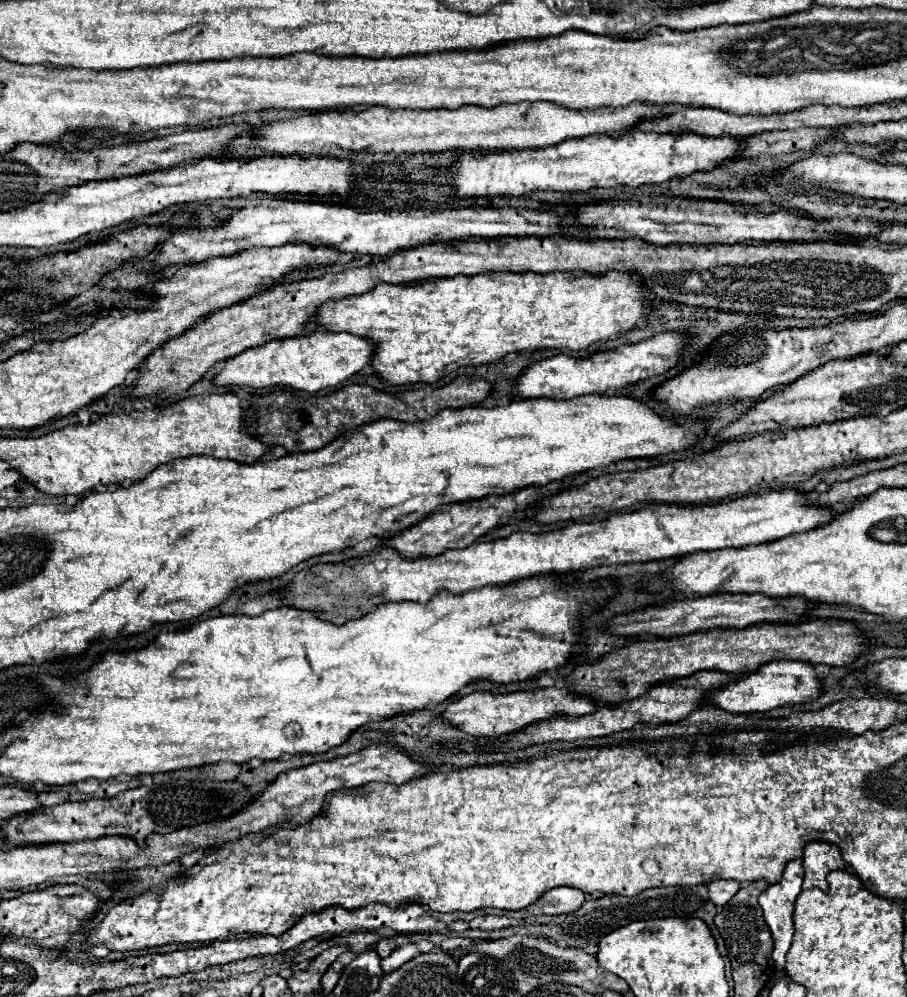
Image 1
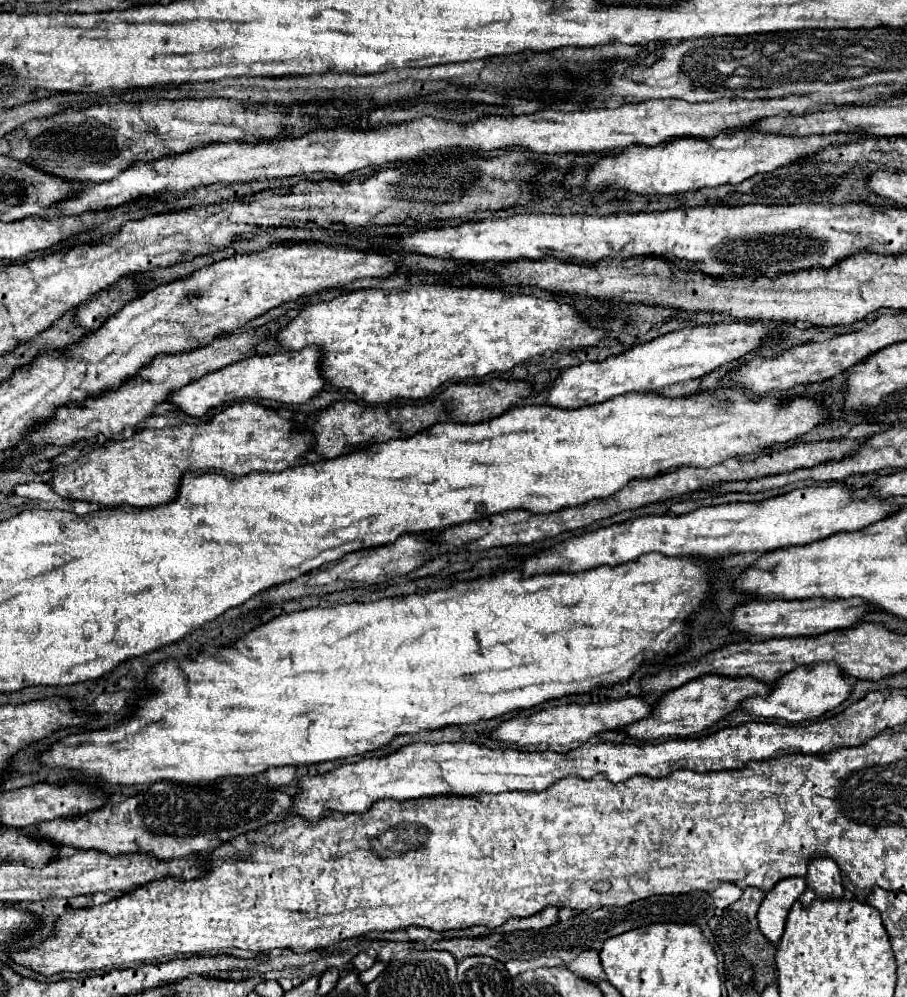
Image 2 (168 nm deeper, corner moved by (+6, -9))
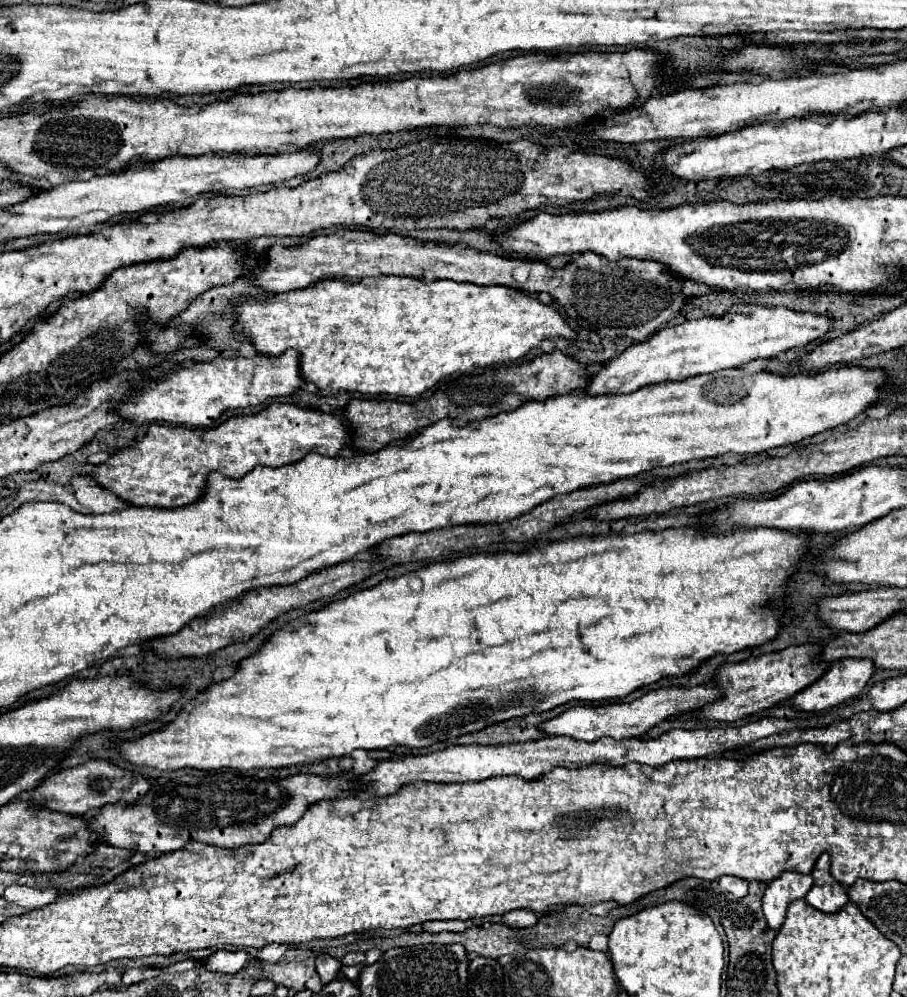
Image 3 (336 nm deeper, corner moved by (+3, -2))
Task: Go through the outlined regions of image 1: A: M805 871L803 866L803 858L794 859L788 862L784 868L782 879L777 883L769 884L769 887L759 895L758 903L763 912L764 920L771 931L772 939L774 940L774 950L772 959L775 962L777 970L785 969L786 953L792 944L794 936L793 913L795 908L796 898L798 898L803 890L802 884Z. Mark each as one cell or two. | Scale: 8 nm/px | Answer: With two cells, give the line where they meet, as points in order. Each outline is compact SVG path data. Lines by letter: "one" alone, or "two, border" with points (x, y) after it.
A: one

